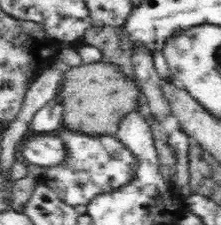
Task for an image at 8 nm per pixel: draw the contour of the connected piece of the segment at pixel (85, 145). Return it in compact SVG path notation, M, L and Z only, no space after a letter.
M64 127L56 134L65 141L69 158L61 166L43 168L39 181L55 189L55 193L66 204L73 207L88 206L97 195L113 192L132 179L135 170L134 158L113 136L87 136L80 132L69 132Z

